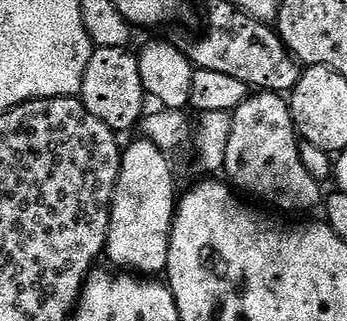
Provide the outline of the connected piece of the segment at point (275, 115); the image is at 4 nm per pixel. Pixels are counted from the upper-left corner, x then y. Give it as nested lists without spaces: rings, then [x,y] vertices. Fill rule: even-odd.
[[[256,91],[235,108],[231,118],[232,129],[225,149],[226,179],[240,193],[248,192],[287,212],[307,212],[318,204],[320,207],[321,184],[309,174],[309,170],[305,170],[305,166],[301,166],[300,137],[291,117],[290,103],[278,92]]]

